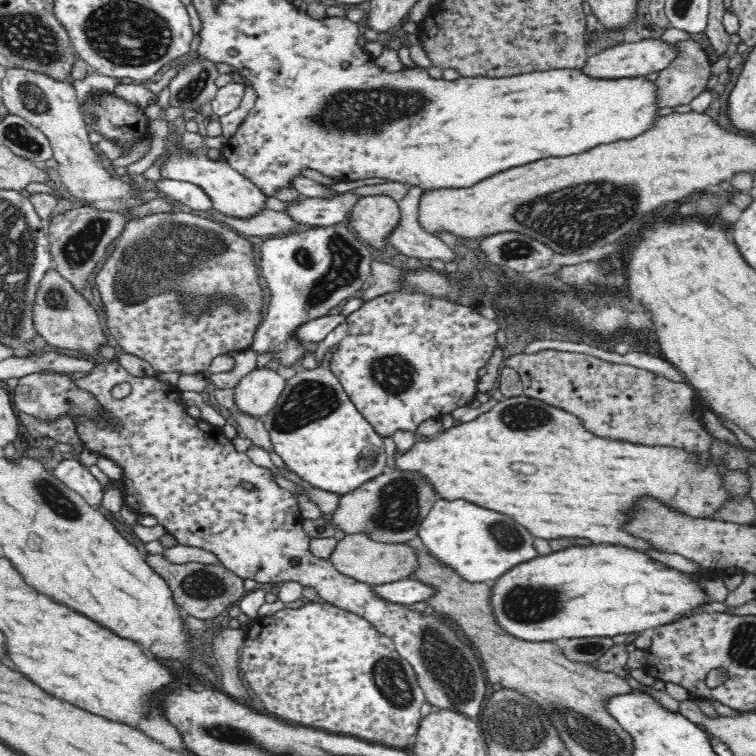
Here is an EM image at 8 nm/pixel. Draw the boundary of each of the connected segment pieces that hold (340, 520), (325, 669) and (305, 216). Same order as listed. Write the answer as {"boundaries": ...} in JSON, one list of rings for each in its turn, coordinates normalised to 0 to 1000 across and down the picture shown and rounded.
{"boundaries":[[[[521,619],[496,630],[466,648],[448,656],[446,672],[434,683],[442,698],[459,706],[484,705],[495,716],[536,718],[552,708],[556,692],[581,657],[569,639],[553,626],[528,623]]],[[[417,794],[413,796],[403,795],[403,800],[392,806],[376,803],[358,815],[341,815],[328,827],[325,839],[317,860],[316,885],[321,886],[320,892],[323,893],[320,897],[325,898],[336,918],[349,931],[351,942],[365,946],[384,958],[405,959],[435,968],[455,968],[455,971],[463,971],[463,974],[474,974],[479,979],[503,981],[503,984],[511,984],[516,988],[540,989],[540,981],[554,966],[556,952],[560,950],[556,946],[556,937],[558,937],[562,927],[561,915],[558,915],[554,902],[550,902],[550,892],[548,892],[545,881],[540,881],[540,876],[534,876],[534,870],[529,870],[521,848],[497,833],[491,823],[460,807]]],[[[463,253],[440,263],[405,261],[390,269],[380,267],[373,282],[378,282],[378,286],[384,287],[389,295],[410,298],[411,300],[437,299],[444,294],[454,294],[474,262]]]]}

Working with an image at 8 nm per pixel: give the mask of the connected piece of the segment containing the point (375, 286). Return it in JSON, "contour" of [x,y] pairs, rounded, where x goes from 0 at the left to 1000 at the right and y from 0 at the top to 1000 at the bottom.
{"contour":[[[492,344],[491,347],[491,377],[487,384],[478,385],[474,396],[479,399],[487,399],[505,389],[517,388],[526,381],[526,368],[529,368],[529,356],[516,348],[505,344]]]}

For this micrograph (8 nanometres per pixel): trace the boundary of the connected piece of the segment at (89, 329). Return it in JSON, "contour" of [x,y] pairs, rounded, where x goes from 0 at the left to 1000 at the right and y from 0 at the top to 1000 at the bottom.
{"contour":[[[63,357],[53,370],[53,399],[46,397],[42,407],[42,427],[45,427],[48,439],[58,444],[69,460],[87,460],[87,463],[101,463],[114,471],[130,471],[130,458],[140,455],[140,444],[135,437],[135,429],[130,423],[127,410],[101,388],[95,374],[82,368],[82,364],[74,357]]]}

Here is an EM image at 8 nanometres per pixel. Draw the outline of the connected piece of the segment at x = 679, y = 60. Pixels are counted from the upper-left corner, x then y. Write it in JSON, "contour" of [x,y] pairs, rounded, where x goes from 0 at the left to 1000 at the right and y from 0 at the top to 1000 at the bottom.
{"contour":[[[918,52],[896,57],[898,71],[866,106],[872,143],[911,138],[929,122],[938,119],[940,82]]]}

